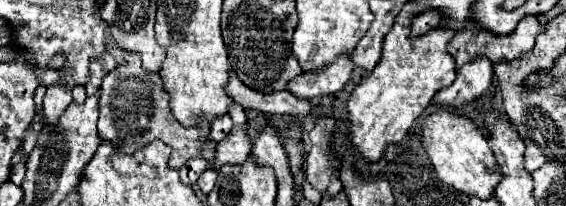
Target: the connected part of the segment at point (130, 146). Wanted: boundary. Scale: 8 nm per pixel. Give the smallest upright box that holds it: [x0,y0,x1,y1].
[98,54,216,168]

